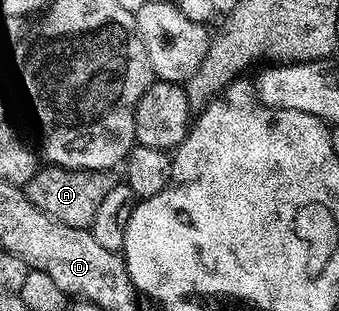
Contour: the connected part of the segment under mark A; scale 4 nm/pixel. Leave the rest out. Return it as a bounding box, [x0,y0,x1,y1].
[23,166,118,229]

